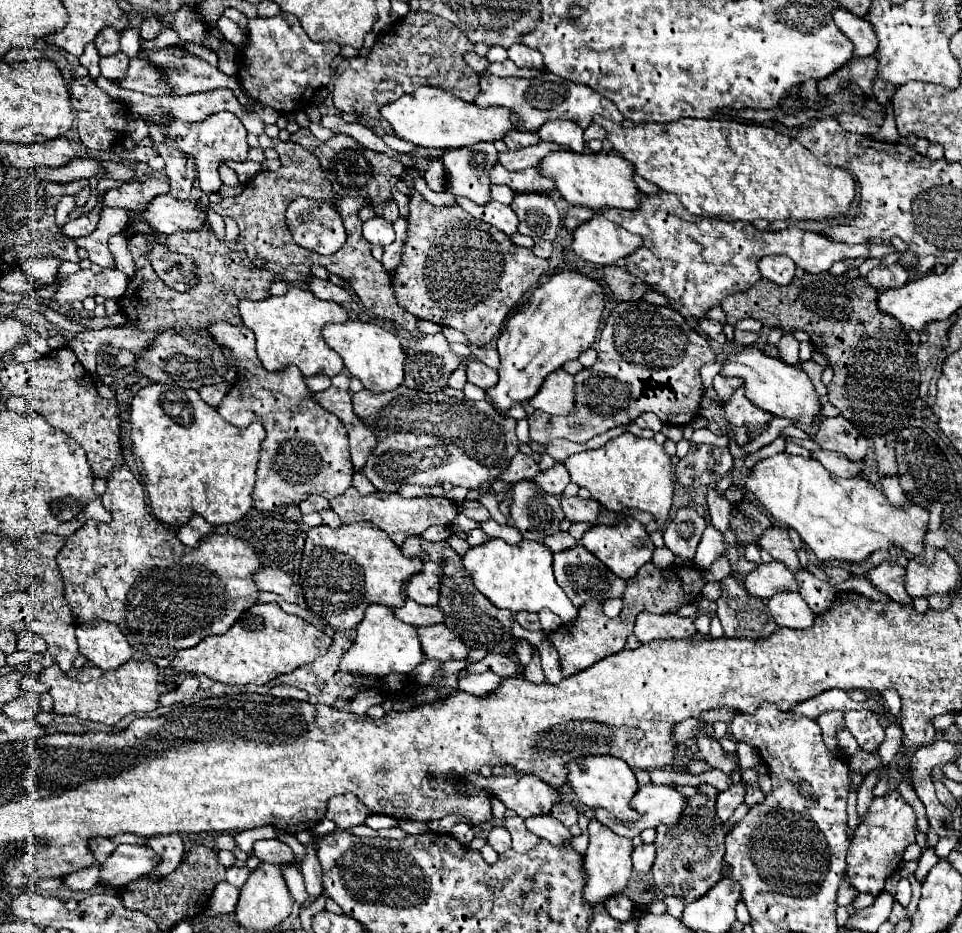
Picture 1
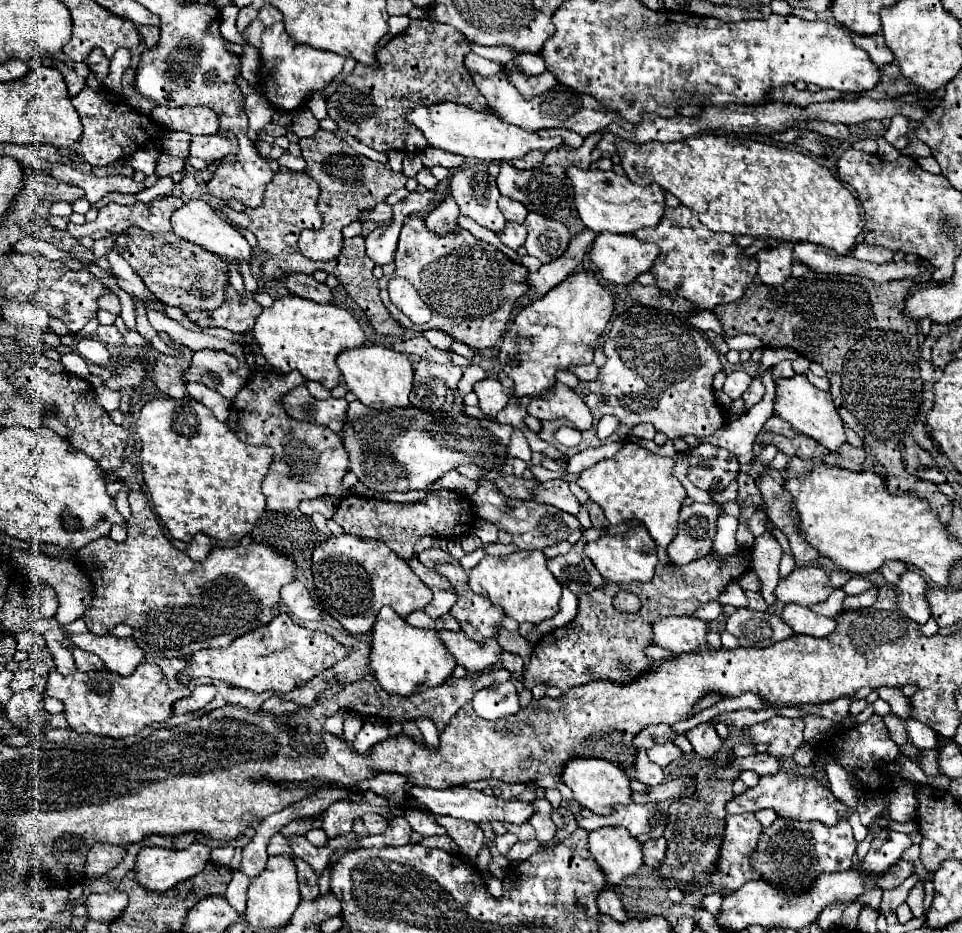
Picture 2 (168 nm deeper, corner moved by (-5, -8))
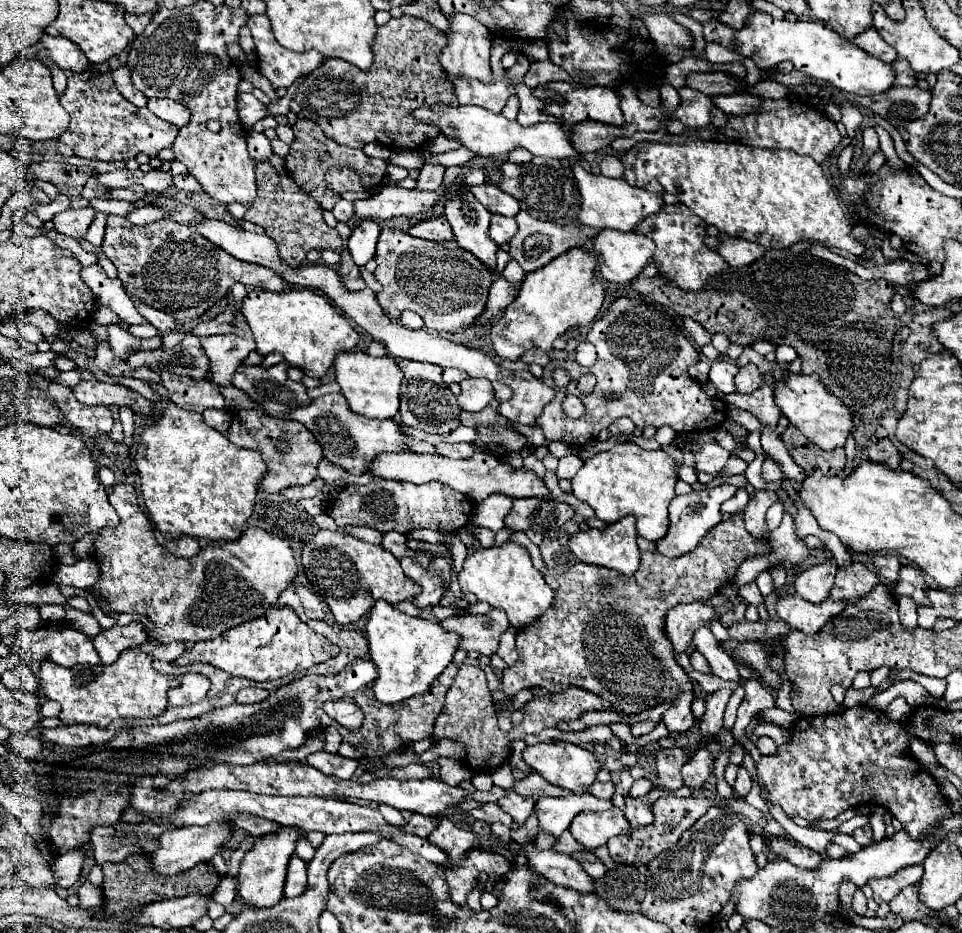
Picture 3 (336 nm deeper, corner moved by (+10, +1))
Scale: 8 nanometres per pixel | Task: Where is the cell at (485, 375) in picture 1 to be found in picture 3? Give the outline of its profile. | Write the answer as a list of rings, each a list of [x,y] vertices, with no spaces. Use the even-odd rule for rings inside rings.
[[[467,378],[461,384],[461,394],[457,396],[457,402],[461,410],[479,412],[493,400],[493,386],[485,378]]]

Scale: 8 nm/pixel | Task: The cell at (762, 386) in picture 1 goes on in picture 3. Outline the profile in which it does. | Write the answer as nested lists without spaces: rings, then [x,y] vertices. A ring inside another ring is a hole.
[[[789,374],[785,380],[779,380],[775,386],[775,404],[779,406],[781,414],[787,416],[791,426],[799,428],[807,440],[817,444],[821,450],[833,450],[845,444],[845,438],[853,430],[853,416],[849,408],[843,406],[833,394],[829,394],[817,374]]]

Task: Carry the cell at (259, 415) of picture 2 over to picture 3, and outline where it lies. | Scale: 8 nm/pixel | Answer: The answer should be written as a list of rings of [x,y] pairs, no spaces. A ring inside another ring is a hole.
[[[249,408],[249,412],[231,412],[227,436],[233,444],[255,446],[265,456],[267,472],[259,480],[259,490],[263,492],[277,494],[285,488],[309,484],[317,478],[317,464],[323,458],[323,448],[305,426],[297,424],[297,420],[271,418],[257,408]]]

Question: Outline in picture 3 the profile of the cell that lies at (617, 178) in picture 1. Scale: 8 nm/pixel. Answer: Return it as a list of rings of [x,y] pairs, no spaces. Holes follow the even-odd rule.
[[[581,164],[573,166],[573,176],[577,180],[577,188],[581,194],[581,204],[577,218],[581,224],[603,230],[603,228],[613,228],[621,232],[633,230],[643,218],[655,214],[663,206],[663,186],[657,180],[651,180],[645,188],[629,186],[623,178],[607,178],[603,174],[591,174],[583,170]]]

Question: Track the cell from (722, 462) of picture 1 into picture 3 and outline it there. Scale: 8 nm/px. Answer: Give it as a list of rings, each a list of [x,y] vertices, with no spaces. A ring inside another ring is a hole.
[[[717,442],[691,444],[691,454],[695,456],[695,470],[713,474],[713,476],[717,476],[725,468],[725,464],[731,456],[731,452],[721,448]]]

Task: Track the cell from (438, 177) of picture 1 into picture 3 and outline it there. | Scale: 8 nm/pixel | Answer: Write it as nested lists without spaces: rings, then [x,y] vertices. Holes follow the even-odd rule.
[[[445,214],[421,220],[417,224],[411,226],[409,234],[413,234],[415,238],[425,238],[425,240],[453,240],[453,232],[449,228],[449,222],[445,220]]]

